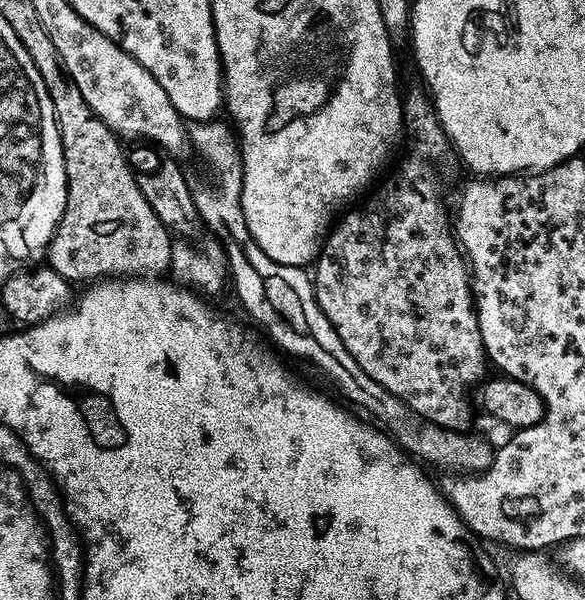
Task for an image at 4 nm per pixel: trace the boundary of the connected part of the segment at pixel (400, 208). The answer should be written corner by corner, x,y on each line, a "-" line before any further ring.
420,88
418,89
411,90
409,94
406,92
403,97
403,112
405,114
403,129
407,134
407,145
409,141
409,154
406,155
405,162
402,163
401,170
397,173
397,178
387,178
382,189
374,188
364,198
365,205
358,204
356,207
350,208
329,230
324,238
321,251
315,258
317,273
312,274
313,289
317,292
317,306
323,311
323,315
329,320
331,327
335,327
335,331
339,331
339,339
343,339
343,347
347,347
347,351
351,351
355,363
359,363
359,367
363,367
363,371
367,371
367,375
371,375
371,379
375,379
375,383
379,383
384,389
391,391
391,395
395,395
397,401
402,401
404,405
411,407
411,411
419,414
424,421
435,423
440,429
465,431
468,430
469,420
473,417
473,409
469,406
469,393
465,389
471,388
472,385
474,387
480,386
486,380
487,358
481,332
477,326
477,307
473,303
473,282
469,267
464,253
461,252
461,246
457,244
450,214
445,214
445,205
441,202
441,168
449,160
454,160
455,153
439,123
437,112
433,110
433,102

